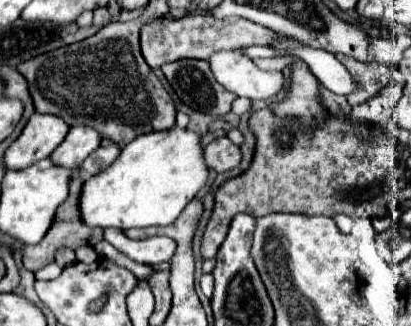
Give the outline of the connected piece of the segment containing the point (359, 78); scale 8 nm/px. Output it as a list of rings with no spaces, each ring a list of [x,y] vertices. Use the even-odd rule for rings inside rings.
[[[337,54],[337,60],[343,66],[347,66],[349,74],[357,83],[357,89],[347,96],[347,101],[351,107],[369,100],[371,94],[375,96],[379,92],[379,88],[383,88],[391,82],[391,68],[385,64],[379,64],[379,62],[361,64],[355,58],[351,60],[351,56],[345,56],[345,54]]]

